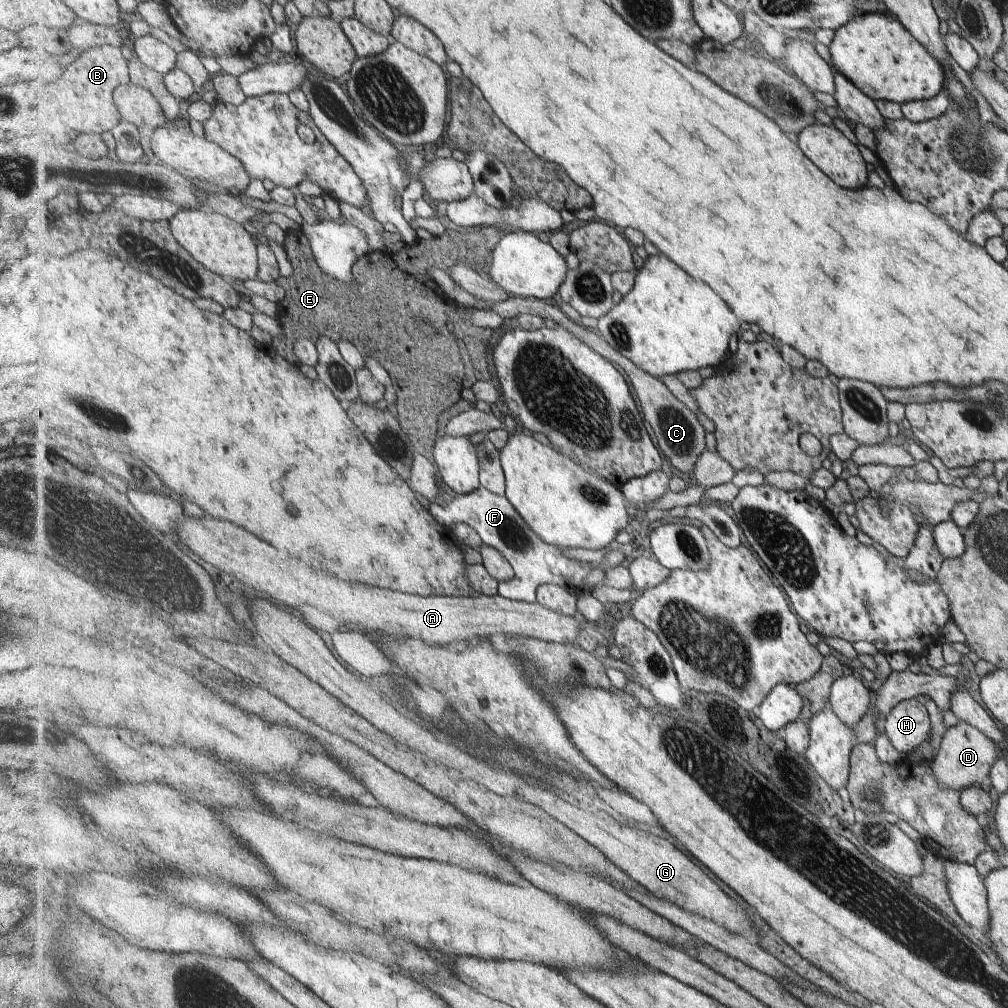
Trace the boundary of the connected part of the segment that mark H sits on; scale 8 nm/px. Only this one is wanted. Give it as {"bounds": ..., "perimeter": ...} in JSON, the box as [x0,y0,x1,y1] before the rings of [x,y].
{"bounds":[881,697,930,754],"perimeter":[[[915,697],[904,699],[882,719],[881,732],[897,752],[907,754],[921,745],[930,732],[927,710]]]}

